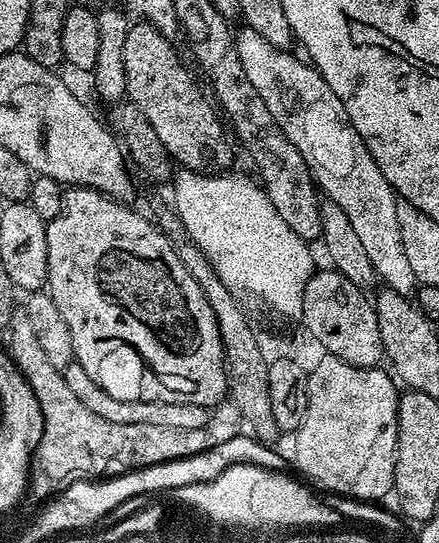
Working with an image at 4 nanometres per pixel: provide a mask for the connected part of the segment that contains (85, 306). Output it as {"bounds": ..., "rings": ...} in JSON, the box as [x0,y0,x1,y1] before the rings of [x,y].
{"bounds":[46,187,228,410],"rings":[[[71,187],[65,193],[62,201],[62,212],[56,218],[48,221],[46,226],[46,241],[48,242],[48,274],[46,288],[52,302],[60,309],[64,322],[68,322],[68,330],[72,334],[72,350],[74,359],[84,370],[88,370],[88,378],[96,382],[112,398],[120,398],[124,402],[192,402],[196,406],[214,410],[228,396],[228,383],[225,362],[225,350],[220,338],[220,330],[216,326],[216,314],[212,314],[212,306],[208,306],[208,298],[204,298],[204,290],[196,286],[196,278],[184,270],[184,262],[176,258],[176,250],[168,242],[168,238],[154,223],[153,219],[141,216],[129,203],[114,200],[91,188]]]}

